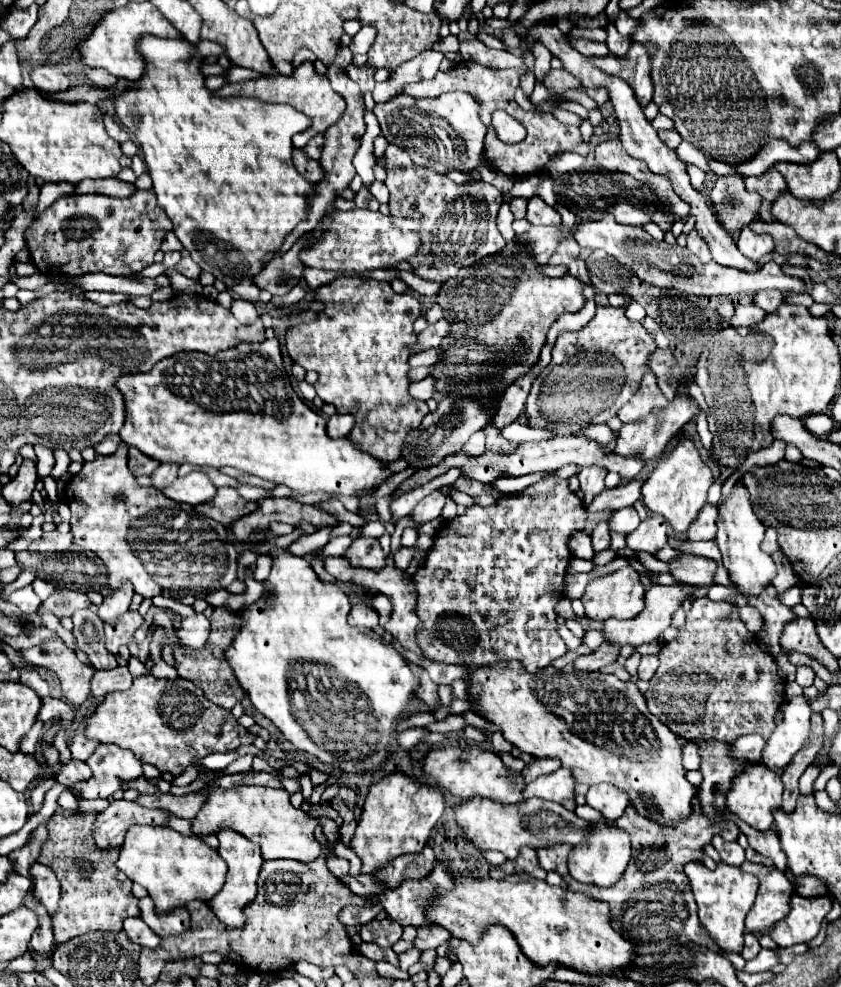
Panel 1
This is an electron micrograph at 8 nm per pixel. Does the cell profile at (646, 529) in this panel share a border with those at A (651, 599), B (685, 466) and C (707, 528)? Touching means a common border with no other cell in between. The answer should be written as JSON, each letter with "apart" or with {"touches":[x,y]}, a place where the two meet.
{"A":"apart","B":{"touches":[664,517]},"C":"apart"}

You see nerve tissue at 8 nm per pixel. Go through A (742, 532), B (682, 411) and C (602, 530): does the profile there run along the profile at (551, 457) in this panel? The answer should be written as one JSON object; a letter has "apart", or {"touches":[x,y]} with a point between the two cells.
{"A":"apart","B":{"touches":[629,455]},"C":"apart"}

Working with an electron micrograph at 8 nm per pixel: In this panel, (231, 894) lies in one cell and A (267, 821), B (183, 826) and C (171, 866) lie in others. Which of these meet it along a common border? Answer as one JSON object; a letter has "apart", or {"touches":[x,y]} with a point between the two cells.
{"A":{"touches":[244,837]},"B":"apart","C":{"touches":[225,873]}}

